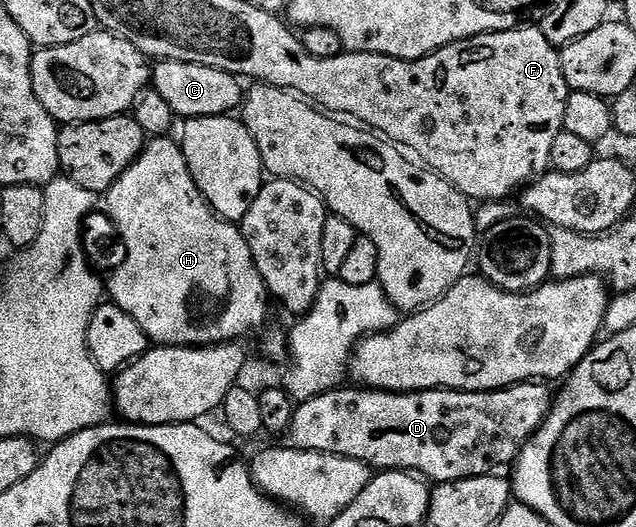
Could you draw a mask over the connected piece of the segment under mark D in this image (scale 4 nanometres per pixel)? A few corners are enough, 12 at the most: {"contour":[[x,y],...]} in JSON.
{"contour":[[337,388],[289,447],[429,483],[511,467],[553,391]]}

